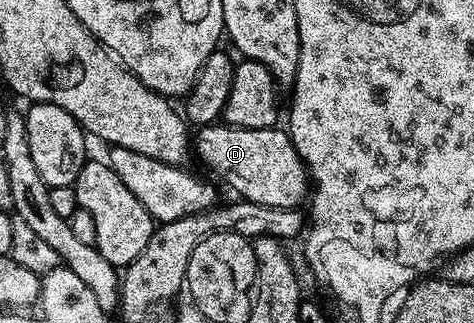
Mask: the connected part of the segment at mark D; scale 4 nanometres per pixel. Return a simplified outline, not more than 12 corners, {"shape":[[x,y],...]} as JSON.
{"shape":[[285,127],[197,129],[192,152],[241,199],[307,203]]}

